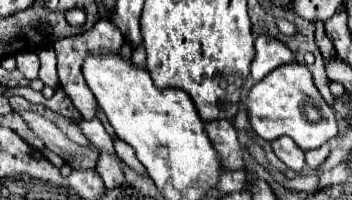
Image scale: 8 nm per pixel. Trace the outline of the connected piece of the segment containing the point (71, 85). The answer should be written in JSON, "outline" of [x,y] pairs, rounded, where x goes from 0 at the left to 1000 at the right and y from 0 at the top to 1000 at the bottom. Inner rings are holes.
{"outline":[[[281,100],[259,150],[241,150],[241,160],[224,160],[213,180],[196,180],[196,190],[173,190],[151,220],[156,260],[162,260],[162,370],[168,370],[168,420],[179,440],[179,460],[202,490],[202,510],[213,520],[213,540],[224,550],[230,590],[236,600],[264,600],[276,590],[276,550],[281,550],[281,520],[264,480],[264,460],[247,440],[241,400],[236,400],[236,370],[230,370],[230,330],[236,330],[236,300],[253,280],[253,270],[270,270],[270,280],[304,280],[304,270],[338,270],[349,230],[349,180],[344,160],[304,100]]]}

